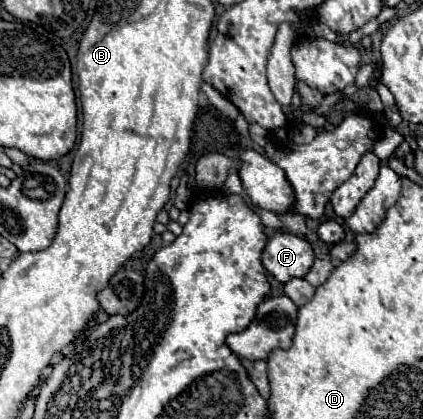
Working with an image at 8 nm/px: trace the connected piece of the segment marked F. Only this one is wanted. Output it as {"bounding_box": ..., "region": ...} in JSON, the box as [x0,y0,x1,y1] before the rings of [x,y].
{"bounding_box":[261,232,315,284],"region":[[[277,232],[269,236],[261,254],[265,270],[283,284],[291,278],[303,278],[313,266],[313,260],[315,254],[309,242],[287,232]]]}

